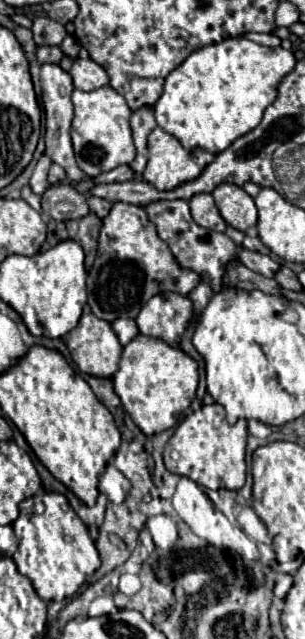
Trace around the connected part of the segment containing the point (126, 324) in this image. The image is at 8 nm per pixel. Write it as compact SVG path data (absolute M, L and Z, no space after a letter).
M117 319L117 321L111 323L111 327L113 327L115 335L119 337L119 343L121 345L127 345L139 333L137 323L133 319Z

